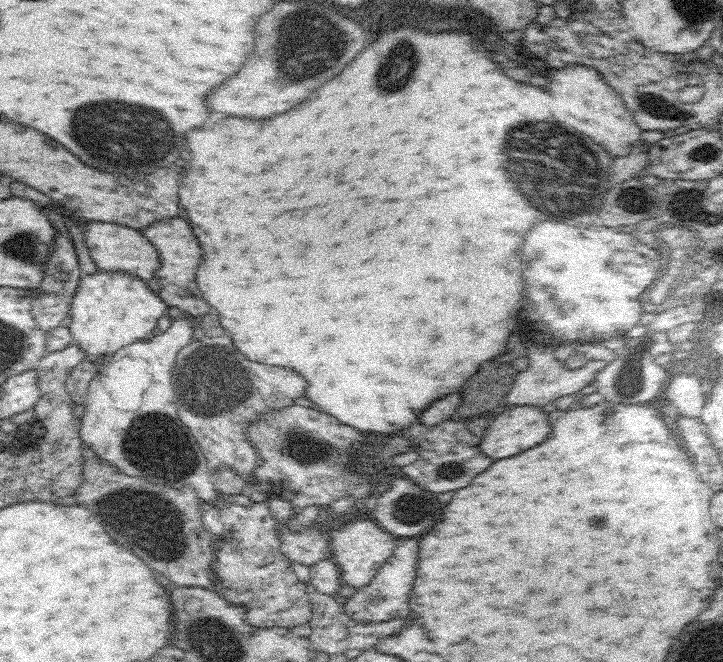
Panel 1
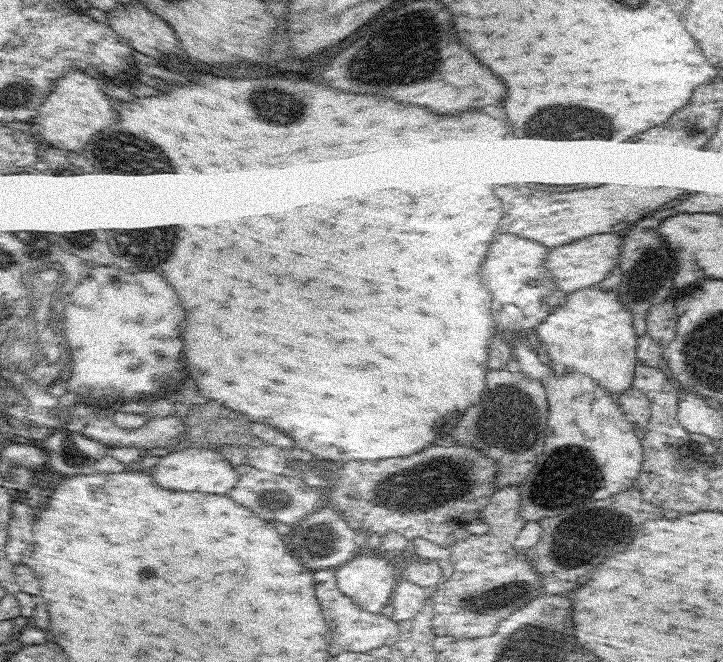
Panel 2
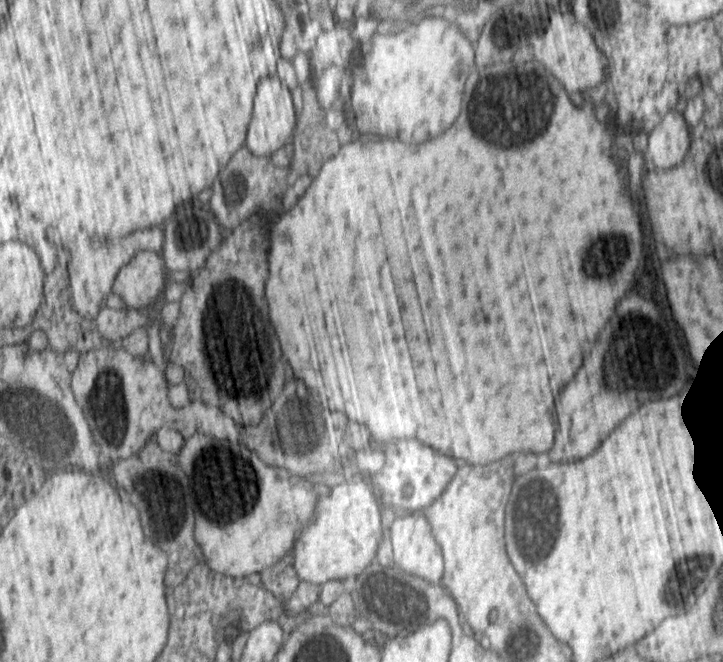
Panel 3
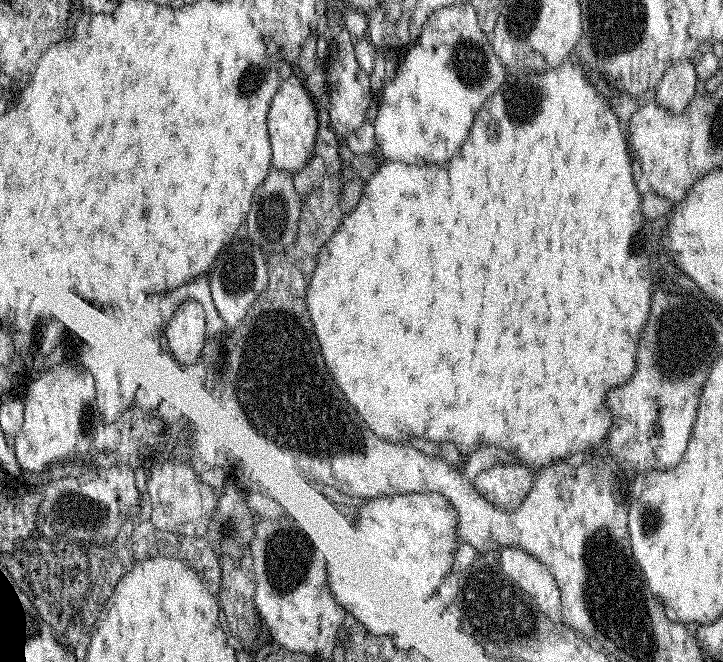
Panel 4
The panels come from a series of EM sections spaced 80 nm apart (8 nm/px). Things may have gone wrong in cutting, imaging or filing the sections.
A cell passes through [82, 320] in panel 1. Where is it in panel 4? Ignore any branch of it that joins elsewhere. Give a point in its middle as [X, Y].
[405, 541]

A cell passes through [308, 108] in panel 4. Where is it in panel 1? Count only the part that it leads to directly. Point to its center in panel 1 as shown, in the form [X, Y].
[508, 435]

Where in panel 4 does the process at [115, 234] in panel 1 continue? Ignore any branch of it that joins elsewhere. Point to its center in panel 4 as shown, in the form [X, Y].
[529, 574]

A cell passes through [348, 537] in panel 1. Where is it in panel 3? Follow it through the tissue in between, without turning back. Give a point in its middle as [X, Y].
[139, 285]

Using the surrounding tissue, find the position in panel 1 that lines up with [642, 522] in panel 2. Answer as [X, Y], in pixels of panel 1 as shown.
[92, 512]

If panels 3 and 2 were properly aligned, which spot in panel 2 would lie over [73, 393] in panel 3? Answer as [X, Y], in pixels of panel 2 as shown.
[482, 635]

